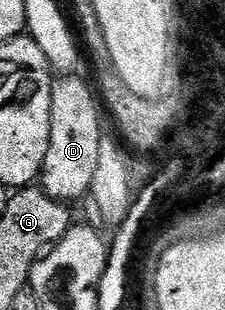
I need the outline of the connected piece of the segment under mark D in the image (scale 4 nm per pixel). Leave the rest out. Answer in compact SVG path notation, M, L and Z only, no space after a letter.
M72 73L57 78L52 84L52 116L50 117L50 149L46 149L44 168L40 170L39 186L44 192L55 199L73 201L89 194L94 181L94 172L98 169L98 153L100 152L100 118L102 107L97 96L77 76Z

